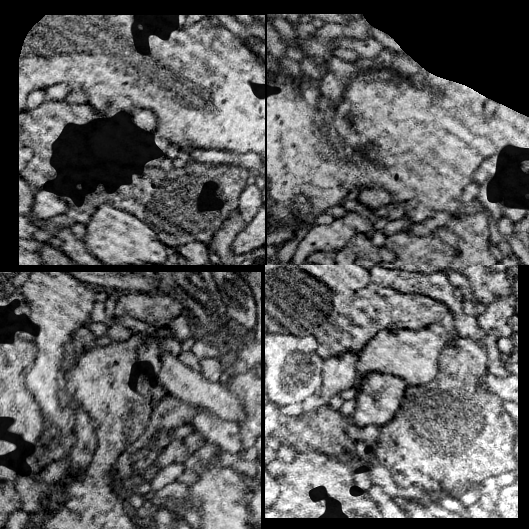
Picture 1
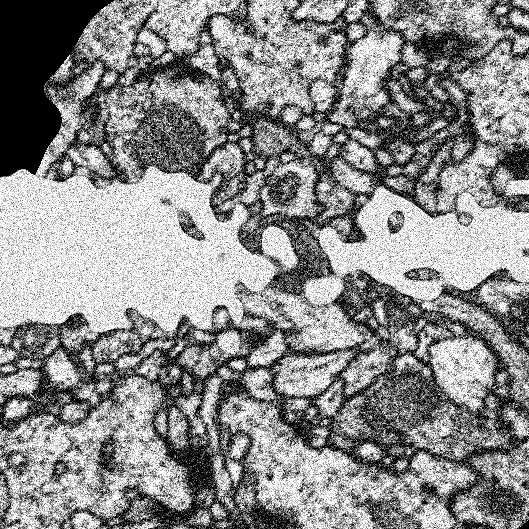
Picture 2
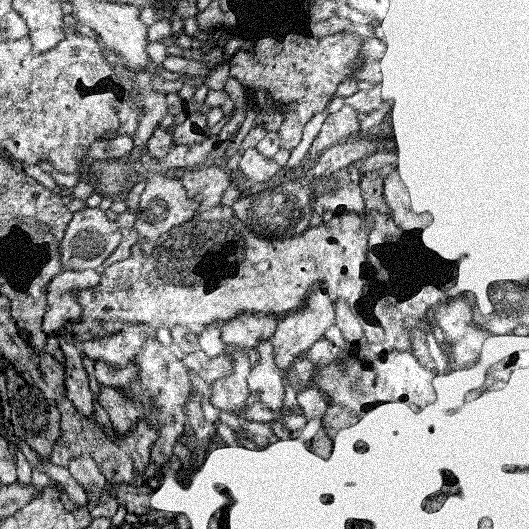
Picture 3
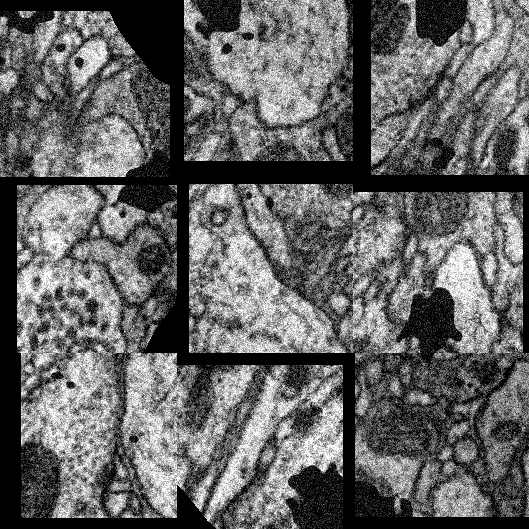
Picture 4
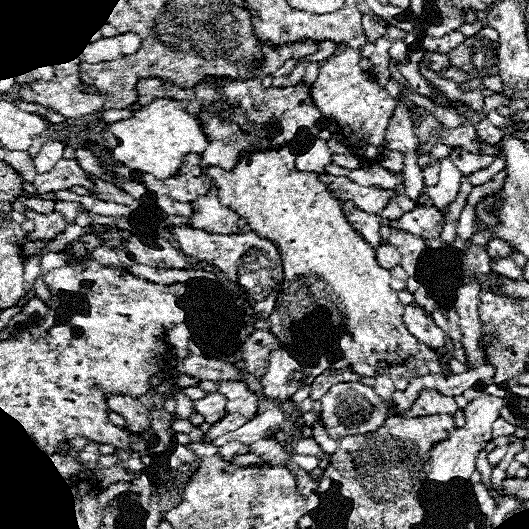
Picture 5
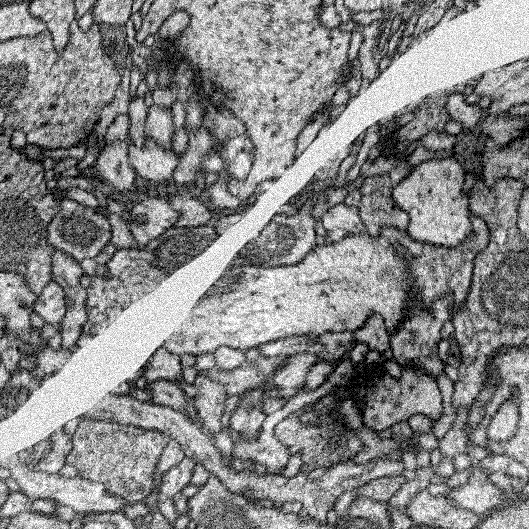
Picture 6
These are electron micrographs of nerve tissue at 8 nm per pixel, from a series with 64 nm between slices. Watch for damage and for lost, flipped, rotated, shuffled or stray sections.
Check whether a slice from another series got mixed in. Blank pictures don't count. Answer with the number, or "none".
4

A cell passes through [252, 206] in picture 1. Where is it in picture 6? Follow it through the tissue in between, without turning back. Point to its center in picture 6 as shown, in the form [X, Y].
[376, 335]

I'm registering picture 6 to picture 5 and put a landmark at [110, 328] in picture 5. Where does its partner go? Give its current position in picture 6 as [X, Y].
[272, 63]

